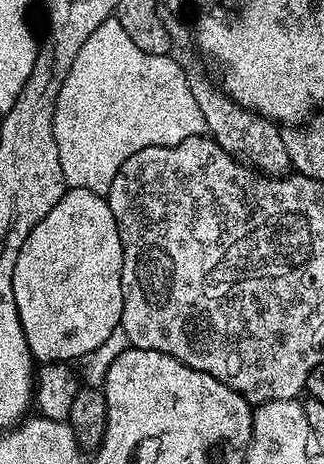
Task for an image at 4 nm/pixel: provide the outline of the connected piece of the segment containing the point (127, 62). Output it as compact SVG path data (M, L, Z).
M117 16L105 20L80 47L57 97L54 114L57 151L69 188L105 195L110 191L116 172L136 152L150 146L174 146L184 139L206 133L207 124L201 108L197 106L196 97L192 95L189 74L172 58L169 54L162 56L142 51L132 37L125 34Z

